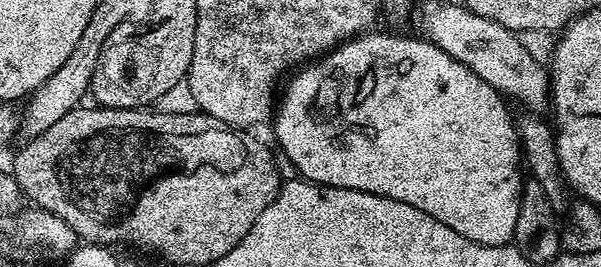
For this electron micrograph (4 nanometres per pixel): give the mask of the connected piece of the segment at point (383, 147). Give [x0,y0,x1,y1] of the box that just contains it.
[273,31,525,245]

